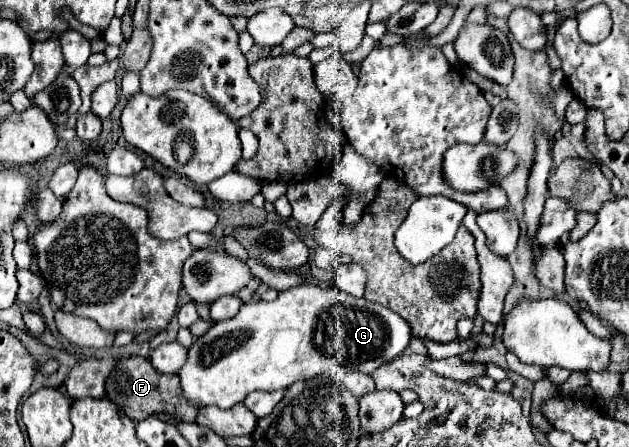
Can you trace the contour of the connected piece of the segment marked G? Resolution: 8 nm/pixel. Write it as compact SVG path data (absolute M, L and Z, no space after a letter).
M300 284L284 292L278 292L278 298L272 302L244 302L234 320L212 324L210 332L206 332L206 336L200 336L190 346L188 360L182 372L178 372L178 376L182 380L182 394L194 404L232 408L254 390L286 390L294 382L322 376L322 362L326 362L326 356L336 358L348 370L358 370L362 374L372 376L382 364L388 364L394 358L402 356L410 338L412 330L408 322L380 304L370 304L364 298L346 296L336 288L322 290L314 284Z

